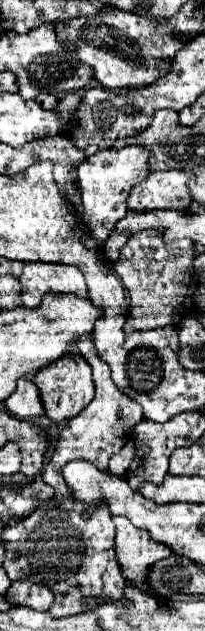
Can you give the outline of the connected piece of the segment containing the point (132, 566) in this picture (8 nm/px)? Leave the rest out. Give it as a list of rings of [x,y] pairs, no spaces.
[[[116,518],[116,524],[116,556],[122,574],[128,582],[144,588],[148,566],[160,558],[168,558],[172,548],[152,540],[148,530],[136,528],[132,522],[128,522],[128,518]]]

